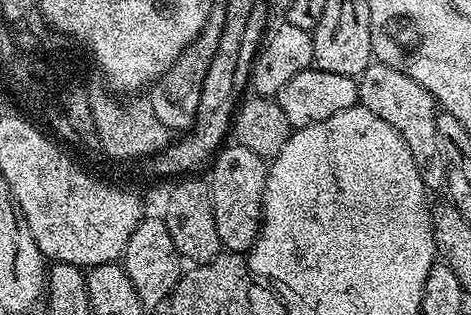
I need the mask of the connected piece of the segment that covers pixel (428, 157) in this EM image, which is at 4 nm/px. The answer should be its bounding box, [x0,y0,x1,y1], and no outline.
[357,61,446,191]

